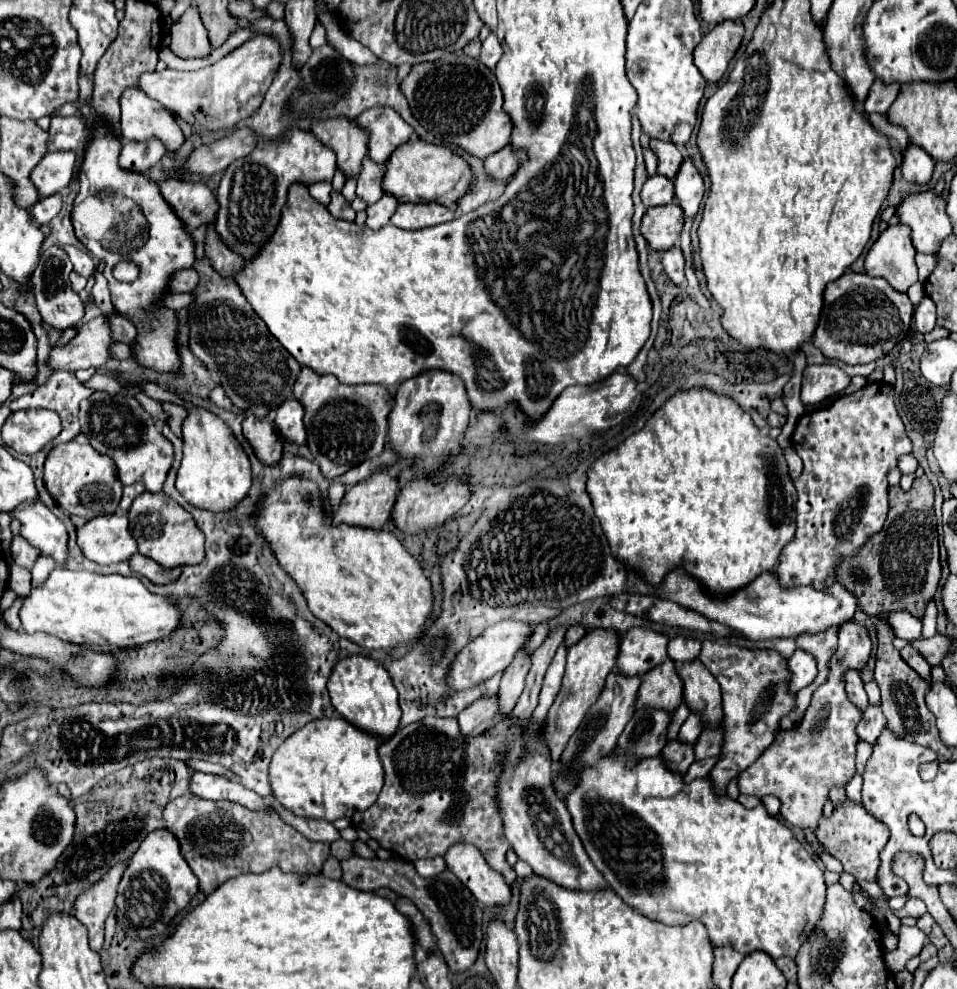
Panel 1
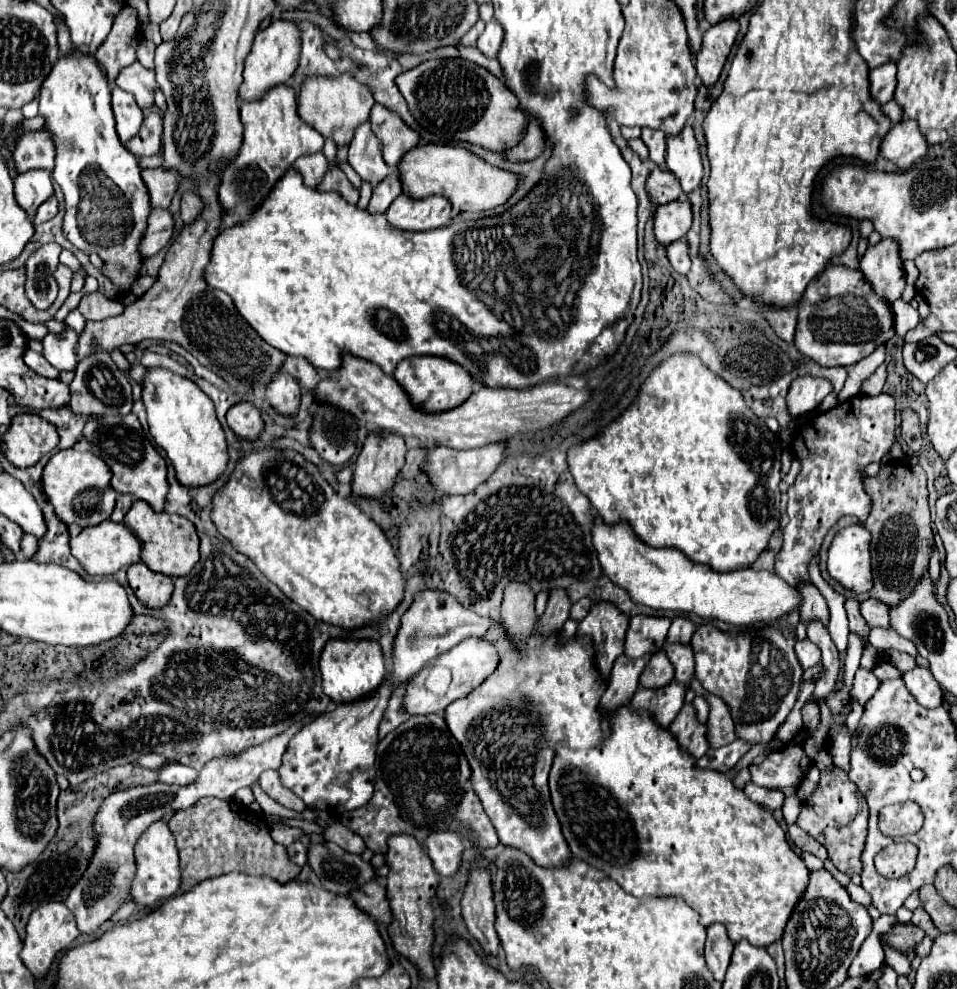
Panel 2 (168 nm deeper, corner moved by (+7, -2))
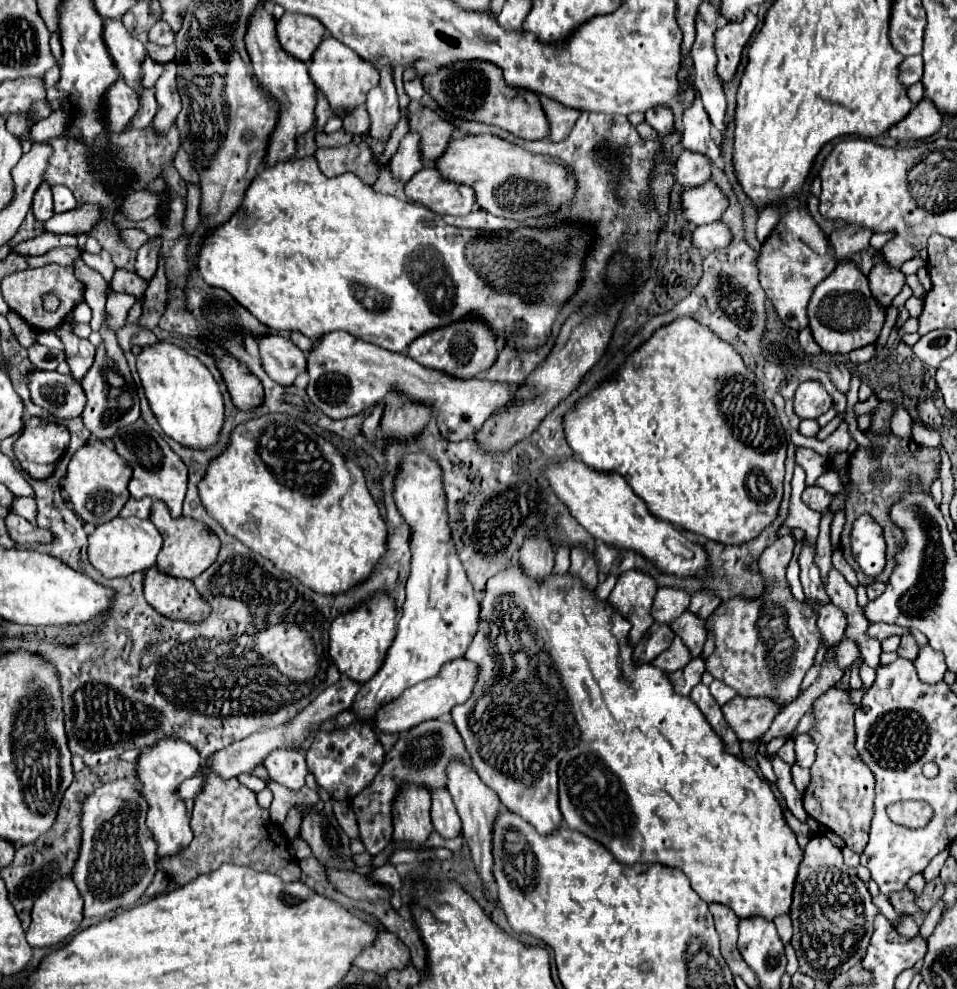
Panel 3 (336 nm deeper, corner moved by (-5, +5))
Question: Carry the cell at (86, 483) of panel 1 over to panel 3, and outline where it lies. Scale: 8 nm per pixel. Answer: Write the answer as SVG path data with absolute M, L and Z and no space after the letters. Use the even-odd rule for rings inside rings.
M95 442L81 446L73 454L67 466L63 490L69 494L69 502L75 514L85 522L99 526L113 520L129 500L129 490L127 490L129 478L131 478L131 466L115 450L107 448L101 442Z

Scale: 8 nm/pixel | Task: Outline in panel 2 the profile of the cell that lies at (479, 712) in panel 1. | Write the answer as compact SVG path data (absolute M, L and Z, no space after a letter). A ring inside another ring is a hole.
M495 621L481 639L497 649L499 665L475 691L445 709L445 723L465 751L473 789L499 841L525 851L543 867L559 867L571 855L583 859L635 897L681 895L699 913L705 927L723 923L733 943L747 939L751 945L767 947L781 939L789 913L809 883L809 869L789 847L775 817L737 789L727 773L697 767L693 755L677 743L669 729L661 729L645 709L633 711L629 705L621 705L609 719L611 735L603 737L599 701L607 683L599 679L595 655L589 655L591 645L585 637L575 635L561 643L561 631L543 637L535 629L525 649L517 649L503 621ZM581 772L591 777L591 793L587 793Z

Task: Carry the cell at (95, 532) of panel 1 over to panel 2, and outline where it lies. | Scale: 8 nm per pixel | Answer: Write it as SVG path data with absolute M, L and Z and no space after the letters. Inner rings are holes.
M103 521L95 527L83 529L77 537L71 539L71 553L83 565L87 575L111 575L123 567L131 567L141 561L141 541L123 525L113 521Z

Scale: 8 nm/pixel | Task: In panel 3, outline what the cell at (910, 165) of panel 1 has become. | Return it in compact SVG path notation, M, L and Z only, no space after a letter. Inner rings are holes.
M921 100L917 106L911 108L911 112L897 122L893 128L889 128L889 136L897 142L913 142L913 140L925 140L939 132L941 128L941 114L935 108L933 102Z

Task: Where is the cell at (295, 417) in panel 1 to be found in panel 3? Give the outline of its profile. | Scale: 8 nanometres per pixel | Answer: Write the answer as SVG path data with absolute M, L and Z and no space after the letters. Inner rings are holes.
M273 334L259 338L257 344L265 372L281 386L293 386L295 378L307 370L307 356L289 338Z

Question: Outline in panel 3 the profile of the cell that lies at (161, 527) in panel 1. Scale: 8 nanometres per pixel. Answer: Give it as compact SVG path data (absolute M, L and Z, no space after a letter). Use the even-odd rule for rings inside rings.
M155 500L151 506L151 522L157 526L157 530L163 536L163 548L157 556L157 568L161 572L167 572L169 576L175 576L175 578L193 580L203 570L207 570L213 564L213 560L217 558L219 538L213 530L207 528L207 524L193 520L193 518L185 518L185 516L173 518L169 514L169 508L165 508L165 504L161 504L161 500Z

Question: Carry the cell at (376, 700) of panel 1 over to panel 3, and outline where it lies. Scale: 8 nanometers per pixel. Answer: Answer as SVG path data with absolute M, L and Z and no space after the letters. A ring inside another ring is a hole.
M377 594L369 604L363 604L357 610L351 610L335 618L329 628L329 636L331 636L329 654L337 670L359 684L371 680L373 674L379 672L381 664L385 662L387 650L393 644L395 618L397 618L397 610L387 594Z

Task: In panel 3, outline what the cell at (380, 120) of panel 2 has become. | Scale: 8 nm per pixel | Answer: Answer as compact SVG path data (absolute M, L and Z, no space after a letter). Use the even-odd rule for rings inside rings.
M411 100L407 106L407 120L409 120L409 132L417 132L421 136L423 160L425 162L437 160L445 152L455 126L441 120L433 110L421 106L415 100Z

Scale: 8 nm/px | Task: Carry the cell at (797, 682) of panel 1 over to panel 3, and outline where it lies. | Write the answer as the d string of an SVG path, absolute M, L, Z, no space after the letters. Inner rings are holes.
M833 604L819 610L817 626L821 632L821 644L833 646L837 640L841 640L843 630L845 630L845 618L843 616L845 614L841 610L837 610Z

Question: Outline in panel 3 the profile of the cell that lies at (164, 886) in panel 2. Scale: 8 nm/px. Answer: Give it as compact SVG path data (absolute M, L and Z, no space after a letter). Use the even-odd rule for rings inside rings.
M161 740L157 746L153 746L151 750L143 752L139 758L139 782L143 784L143 796L149 802L149 814L147 814L147 826L153 834L153 840L157 842L157 856L165 858L165 856L175 856L181 854L193 834L189 828L190 817L187 815L185 802L182 801L175 793L177 788L185 778L193 776L199 768L199 752L183 742L183 740Z

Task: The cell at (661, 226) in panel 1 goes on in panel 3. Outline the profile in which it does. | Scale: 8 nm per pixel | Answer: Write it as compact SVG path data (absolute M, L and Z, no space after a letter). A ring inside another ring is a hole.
M705 182L703 186L685 190L681 196L681 206L685 220L693 226L701 226L721 218L727 208L727 198L713 182Z

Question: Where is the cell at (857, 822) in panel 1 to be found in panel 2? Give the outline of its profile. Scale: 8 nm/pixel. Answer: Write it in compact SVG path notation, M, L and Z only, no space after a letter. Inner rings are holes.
M833 765L831 771L821 771L821 779L813 795L801 803L797 825L827 849L829 859L841 873L855 875L861 873L859 857L861 857L861 847L865 847L867 817L869 809L865 797L861 795L861 791L857 791L857 785L849 779L849 775Z

